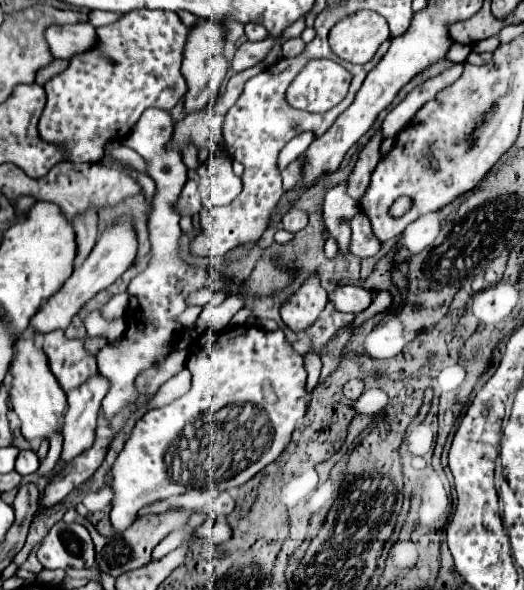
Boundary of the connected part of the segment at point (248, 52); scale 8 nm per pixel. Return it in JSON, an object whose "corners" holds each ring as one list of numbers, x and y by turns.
{"corners":[[263,39,263,41,257,41,257,43,251,43,251,41,245,41,237,51,235,51,235,57,231,61,231,69,233,73,241,73,257,63,263,61,263,57,269,53,269,49,275,45,273,39]]}

